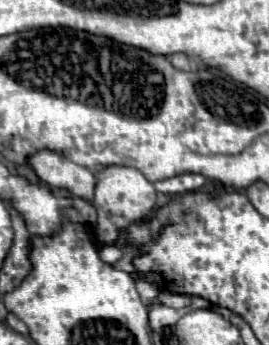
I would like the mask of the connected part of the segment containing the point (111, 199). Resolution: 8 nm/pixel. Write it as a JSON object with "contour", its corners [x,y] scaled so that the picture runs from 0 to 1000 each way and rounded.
{"contour":[[[409,481],[379,499],[364,499],[364,551],[357,551],[342,591],[364,614],[364,638],[357,638],[357,661],[349,661],[357,690],[387,707],[424,707],[446,684],[446,667],[461,667],[468,655],[483,655],[498,643],[520,643],[565,620],[565,597],[580,597],[580,551],[572,551],[565,528],[550,528],[528,510],[528,499],[513,499],[506,487]]]}

